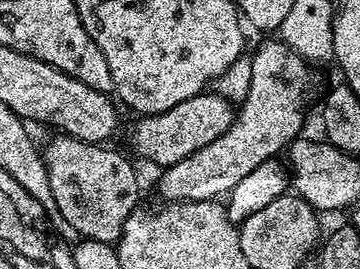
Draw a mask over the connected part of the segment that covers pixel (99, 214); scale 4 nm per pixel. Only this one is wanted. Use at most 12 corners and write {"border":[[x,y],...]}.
{"border":[[68,134],[43,143],[54,200],[81,239],[115,243],[136,170]]}

